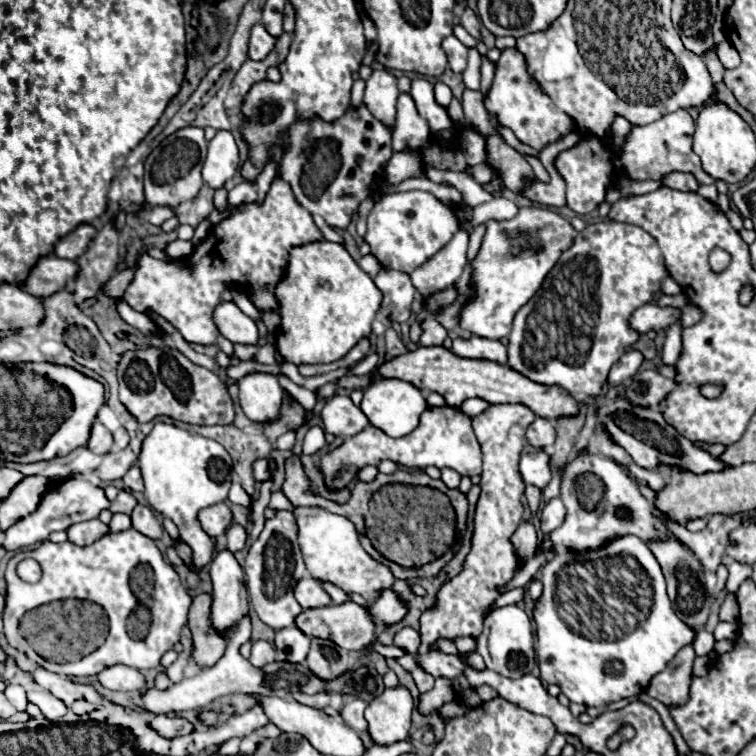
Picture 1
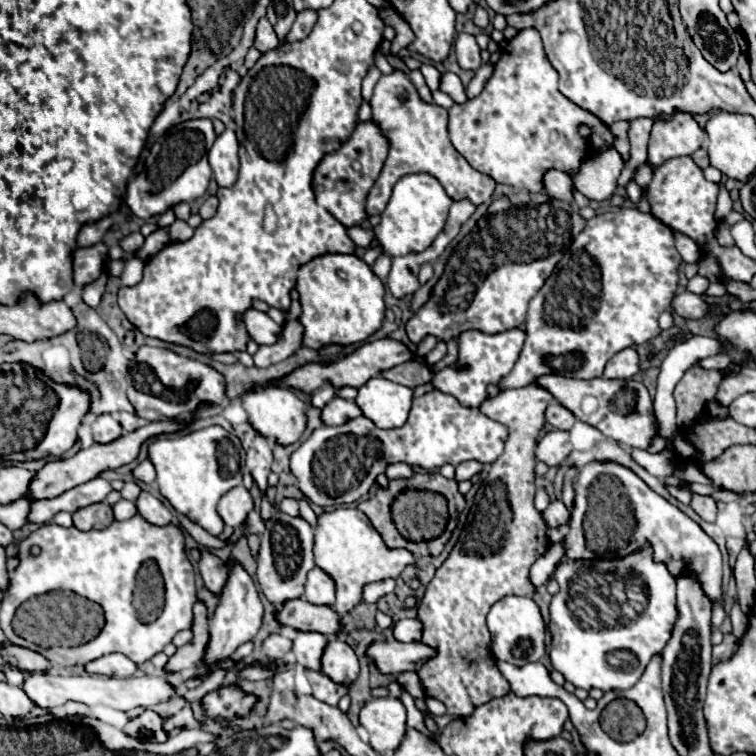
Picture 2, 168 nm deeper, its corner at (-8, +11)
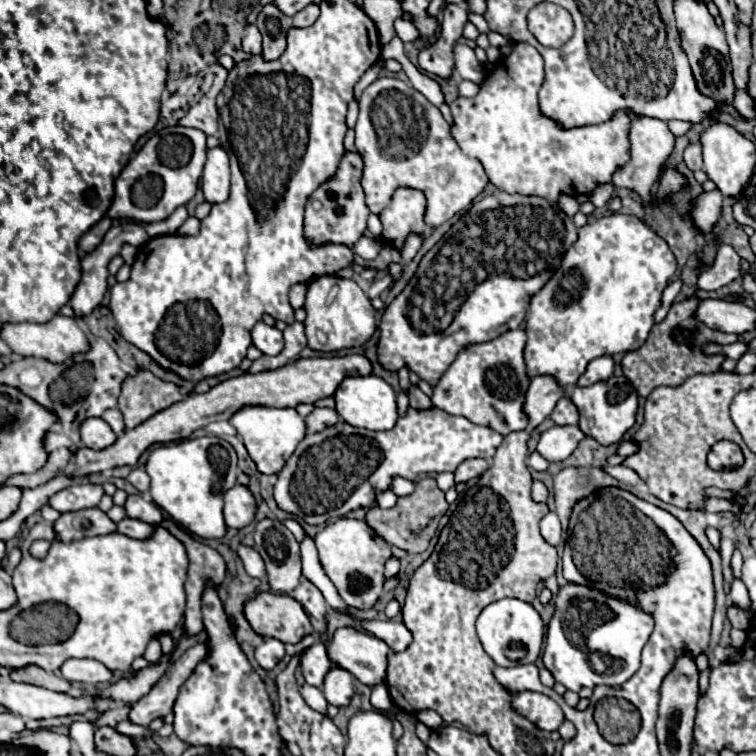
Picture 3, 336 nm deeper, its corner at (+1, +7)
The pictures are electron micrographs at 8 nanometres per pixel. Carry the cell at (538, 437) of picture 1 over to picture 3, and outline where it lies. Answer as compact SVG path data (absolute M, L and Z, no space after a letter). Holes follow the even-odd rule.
M562 397L556 407L554 413L550 415L550 419L556 425L576 425L578 423L578 409L574 407L574 403L568 397Z

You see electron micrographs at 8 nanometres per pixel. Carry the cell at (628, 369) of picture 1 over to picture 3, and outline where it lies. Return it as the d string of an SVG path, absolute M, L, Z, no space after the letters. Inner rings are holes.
M598 357L590 361L586 373L578 379L578 385L592 385L598 381L606 381L614 375L614 359L612 357Z

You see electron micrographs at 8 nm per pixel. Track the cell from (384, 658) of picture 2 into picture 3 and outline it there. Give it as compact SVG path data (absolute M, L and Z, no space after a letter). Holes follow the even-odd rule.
M350 627L338 629L328 645L328 657L332 663L350 671L370 687L386 681L388 653L390 649L382 639Z

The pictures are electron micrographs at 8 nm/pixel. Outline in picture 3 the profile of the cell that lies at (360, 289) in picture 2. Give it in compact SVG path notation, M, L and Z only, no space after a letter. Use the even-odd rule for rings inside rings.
M318 275L308 283L306 291L306 337L308 347L314 351L340 351L348 347L360 347L364 345L372 333L376 331L376 319L374 319L374 307L362 287L344 277L336 275Z

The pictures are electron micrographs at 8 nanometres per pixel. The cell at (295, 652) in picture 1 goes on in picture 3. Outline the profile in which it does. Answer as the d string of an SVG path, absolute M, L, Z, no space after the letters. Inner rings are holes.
M314 643L300 655L300 669L302 669L302 675L308 685L322 687L324 675L328 673L330 665L332 665L332 661L328 659L324 643Z

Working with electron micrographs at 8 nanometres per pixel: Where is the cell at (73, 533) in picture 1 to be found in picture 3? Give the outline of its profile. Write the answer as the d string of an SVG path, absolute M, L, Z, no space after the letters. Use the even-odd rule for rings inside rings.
M98 507L80 509L74 513L62 513L54 523L56 539L60 541L76 541L92 535L106 535L116 531L116 523Z

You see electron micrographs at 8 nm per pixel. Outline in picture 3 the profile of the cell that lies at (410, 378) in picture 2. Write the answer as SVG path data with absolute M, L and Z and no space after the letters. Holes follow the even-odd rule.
M410 385L408 397L410 397L410 403L412 403L414 409L428 409L428 407L432 407L432 401L428 399L428 395L424 395L424 393L420 391L418 385Z

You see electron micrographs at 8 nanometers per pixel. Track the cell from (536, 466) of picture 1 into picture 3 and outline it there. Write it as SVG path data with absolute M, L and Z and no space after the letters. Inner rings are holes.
M550 427L540 435L536 451L548 461L564 461L570 457L570 453L576 449L576 445L582 441L584 433L580 427Z

